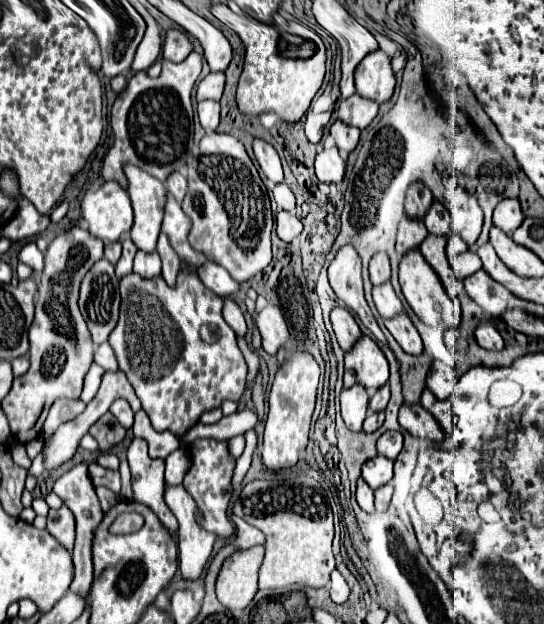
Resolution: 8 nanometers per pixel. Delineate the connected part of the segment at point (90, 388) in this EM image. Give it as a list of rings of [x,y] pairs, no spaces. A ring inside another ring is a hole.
[[[93,361],[91,369],[89,369],[87,375],[85,375],[85,387],[83,387],[83,393],[81,393],[81,399],[83,399],[85,403],[89,403],[89,401],[95,397],[99,385],[101,385],[101,377],[103,377],[103,373],[105,373],[105,371]]]

